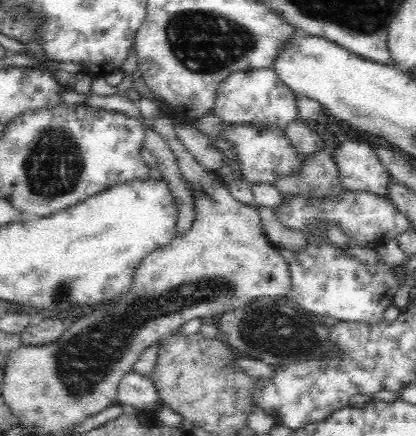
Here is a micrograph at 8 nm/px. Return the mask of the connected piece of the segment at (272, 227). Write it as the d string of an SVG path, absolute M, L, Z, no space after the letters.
M258 206L258 215L264 236L276 249L288 249L295 253L304 249L307 242L305 233L284 227L273 209Z

